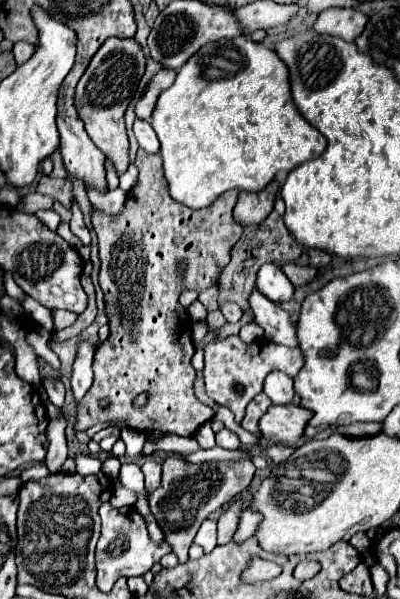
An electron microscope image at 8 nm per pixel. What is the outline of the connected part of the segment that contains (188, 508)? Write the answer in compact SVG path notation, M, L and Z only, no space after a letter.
M166 457L162 465L162 485L150 493L150 507L166 535L166 541L172 545L172 551L178 555L180 563L188 561L188 549L194 541L194 535L200 523L218 507L232 501L240 495L252 481L256 467L252 461L240 463L186 463L182 457Z

